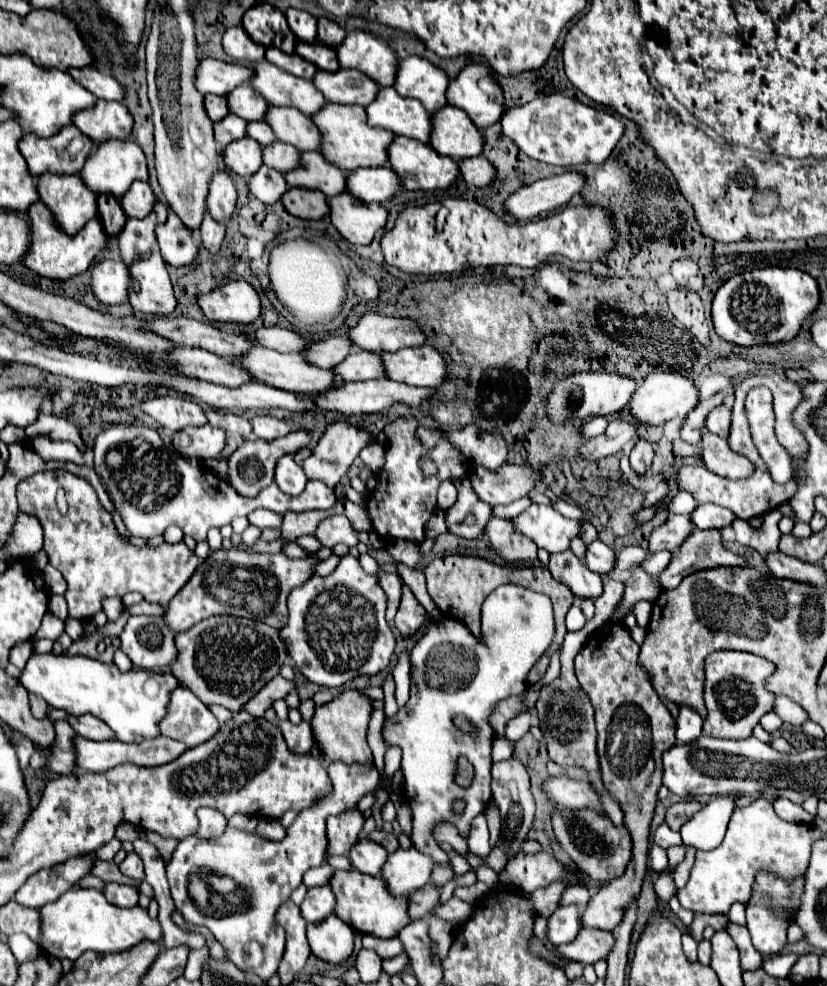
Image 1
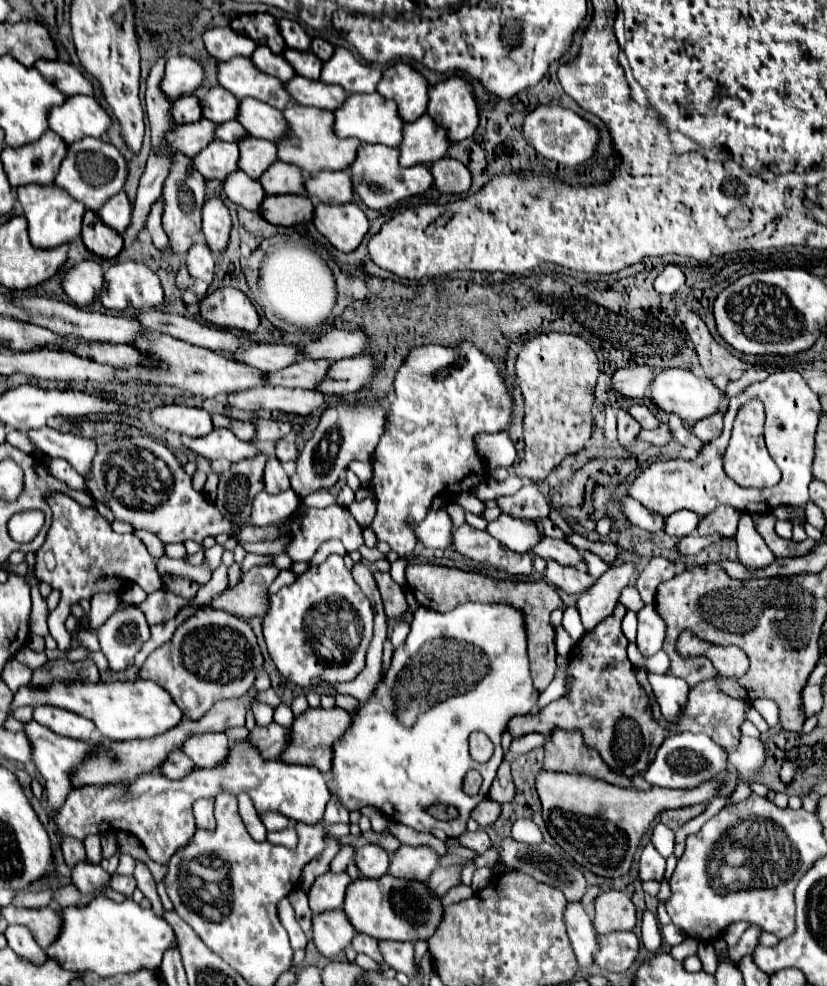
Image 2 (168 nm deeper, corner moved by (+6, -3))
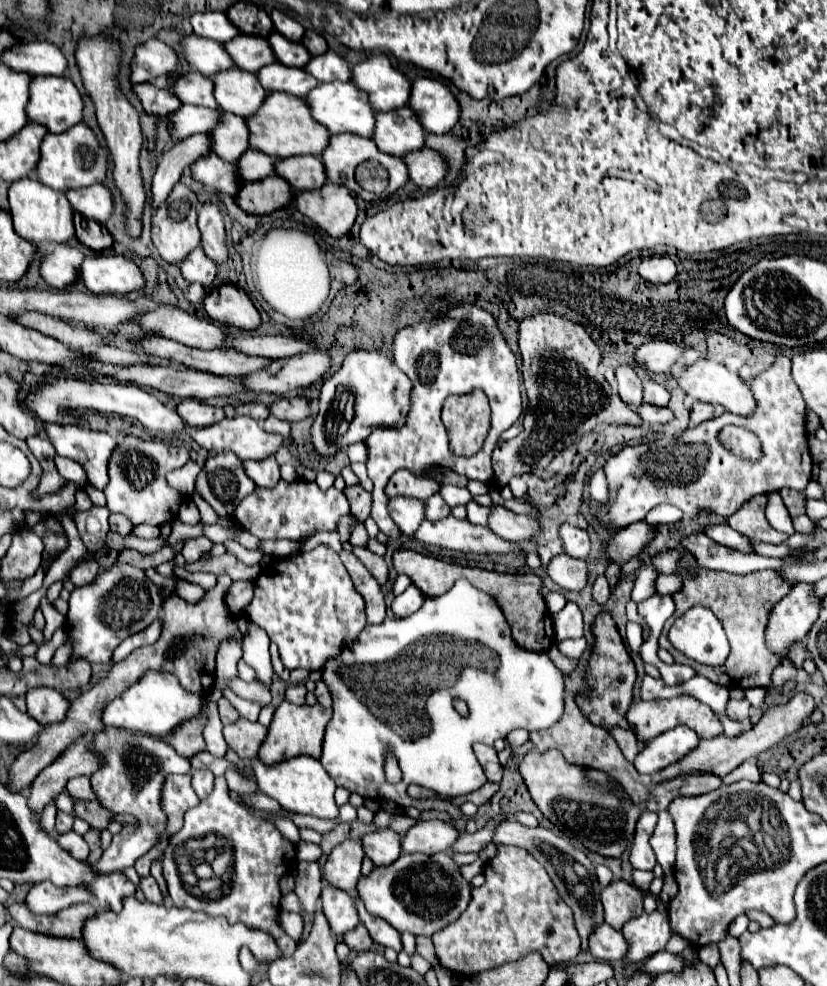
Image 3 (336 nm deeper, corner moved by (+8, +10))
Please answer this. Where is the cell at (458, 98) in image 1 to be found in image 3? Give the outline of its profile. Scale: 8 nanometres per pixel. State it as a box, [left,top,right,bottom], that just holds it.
[409,78,461,134]

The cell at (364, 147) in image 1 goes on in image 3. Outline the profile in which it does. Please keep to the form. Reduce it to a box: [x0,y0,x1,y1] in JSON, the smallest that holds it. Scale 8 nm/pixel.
[247,94,331,160]

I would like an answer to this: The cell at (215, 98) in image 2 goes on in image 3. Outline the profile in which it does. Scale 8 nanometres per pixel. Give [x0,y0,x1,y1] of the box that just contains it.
[173,72,219,108]

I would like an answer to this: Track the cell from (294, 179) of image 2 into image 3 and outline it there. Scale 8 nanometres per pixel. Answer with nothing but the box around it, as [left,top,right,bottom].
[239,150,275,182]

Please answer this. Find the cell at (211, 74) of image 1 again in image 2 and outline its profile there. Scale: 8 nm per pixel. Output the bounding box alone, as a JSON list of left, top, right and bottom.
[161,55,203,99]

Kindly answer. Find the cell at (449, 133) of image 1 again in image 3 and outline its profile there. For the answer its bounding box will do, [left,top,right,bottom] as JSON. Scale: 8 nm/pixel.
[375,106,427,156]

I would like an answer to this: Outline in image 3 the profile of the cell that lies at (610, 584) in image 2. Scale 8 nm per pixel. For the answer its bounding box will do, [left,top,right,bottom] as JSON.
[593,576,611,606]

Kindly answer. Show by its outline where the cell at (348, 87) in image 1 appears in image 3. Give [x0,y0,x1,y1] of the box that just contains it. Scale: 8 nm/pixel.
[257,62,317,98]

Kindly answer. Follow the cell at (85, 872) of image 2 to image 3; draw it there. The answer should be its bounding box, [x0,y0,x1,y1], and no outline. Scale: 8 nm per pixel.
[57,832,89,862]

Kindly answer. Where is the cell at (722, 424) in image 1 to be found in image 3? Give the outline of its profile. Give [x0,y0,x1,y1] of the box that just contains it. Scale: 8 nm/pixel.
[691,402,725,424]

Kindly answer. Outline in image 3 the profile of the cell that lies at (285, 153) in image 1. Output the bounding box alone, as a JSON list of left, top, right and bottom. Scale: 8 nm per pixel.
[209,114,249,162]

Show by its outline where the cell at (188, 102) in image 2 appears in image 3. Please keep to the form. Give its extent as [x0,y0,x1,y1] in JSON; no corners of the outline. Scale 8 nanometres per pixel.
[133,84,181,116]

